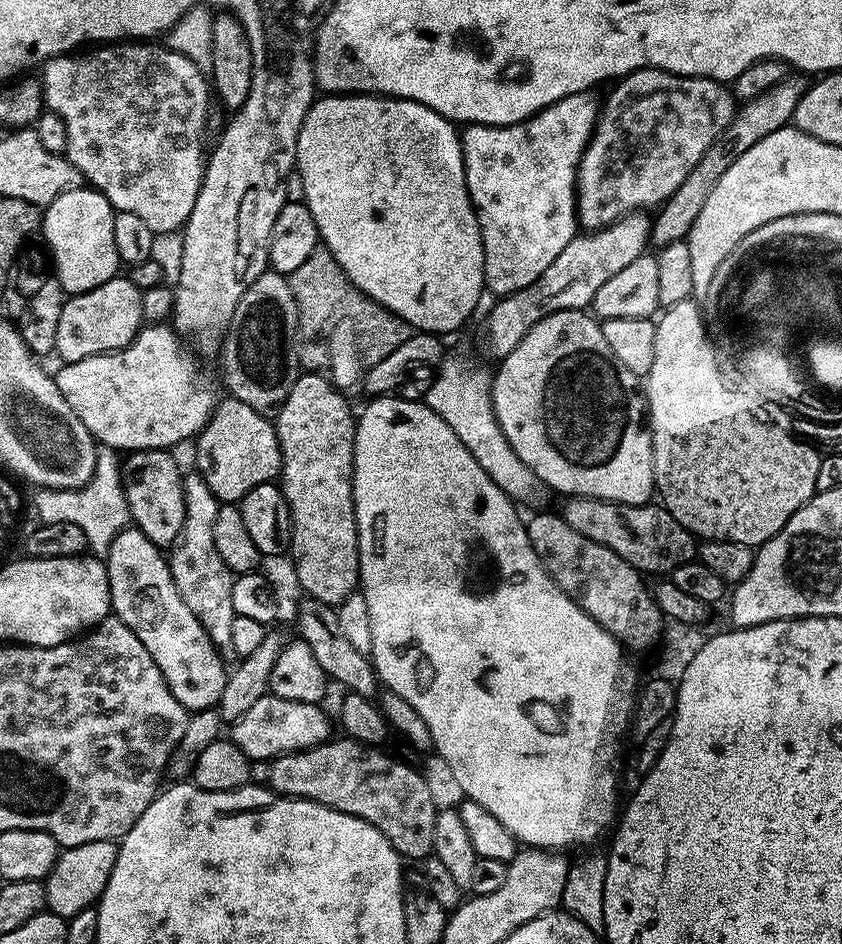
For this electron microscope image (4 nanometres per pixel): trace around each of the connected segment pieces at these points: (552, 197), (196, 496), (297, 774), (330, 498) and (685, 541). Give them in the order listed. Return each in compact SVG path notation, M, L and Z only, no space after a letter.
M579 92L573 96L562 98L554 102L549 108L543 108L523 124L507 124L505 128L491 128L488 124L469 124L463 129L460 136L460 153L464 156L464 181L468 187L468 198L478 217L480 226L480 239L484 241L484 278L487 287L497 288L500 294L517 292L520 288L526 288L534 283L546 270L554 258L562 253L564 247L577 235L578 217L574 205L574 185L576 169L580 166L580 157L584 155L584 149L592 138L592 130L596 127L598 104L591 100L588 92Z
M201 481L185 485L184 528L175 536L168 550L167 564L175 589L218 650L231 649L231 623L235 616L230 590L234 579L214 546L212 527L216 522L219 503L207 485Z
M343 738L319 744L316 748L305 748L303 752L288 752L271 761L270 778L267 787L277 796L290 796L293 800L313 800L327 808L362 818L374 825L399 852L401 857L417 862L423 861L433 851L432 839L438 813L434 799L430 798L429 787L423 775L408 764L395 760L392 756L380 752L379 747L361 744L359 740Z
M303 373L295 377L296 381L291 381L288 393L284 401L277 409L277 416L274 416L274 427L276 430L276 440L279 442L280 448L280 475L282 474L282 482L280 482L281 492L284 493L284 501L288 507L289 513L289 534L290 534L290 557L297 574L297 580L301 586L301 591L319 604L327 604L338 606L357 591L358 581L360 579L360 558L359 558L359 540L356 532L356 515L355 500L352 497L352 439L355 436L355 417L352 416L348 404L343 400L345 398L341 393L332 387L327 380L319 373Z
M572 498L567 501L562 519L578 534L606 546L627 564L641 573L671 573L678 562L688 562L694 556L694 537L682 527L663 506L637 506L635 504L609 504L591 498Z

